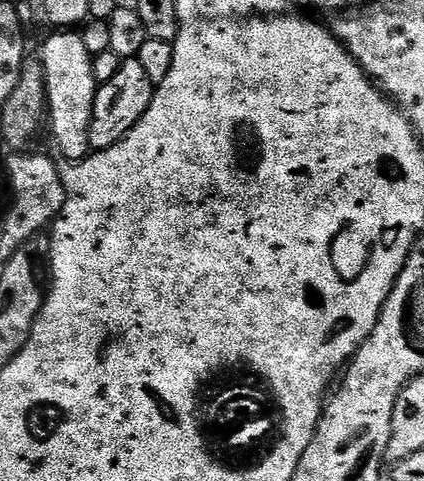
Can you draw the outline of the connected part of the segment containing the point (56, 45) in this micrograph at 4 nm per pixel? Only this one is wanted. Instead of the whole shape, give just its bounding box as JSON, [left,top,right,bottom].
[40,32,99,163]

